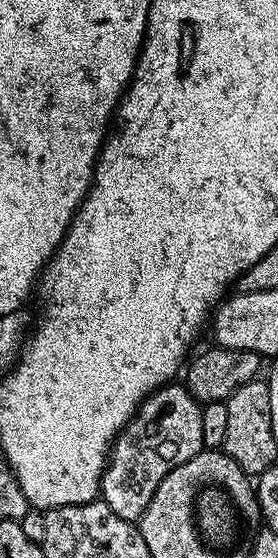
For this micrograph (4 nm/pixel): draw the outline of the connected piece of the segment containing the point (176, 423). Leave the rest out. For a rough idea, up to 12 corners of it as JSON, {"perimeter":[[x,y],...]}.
{"perimeter":[[160,387],[125,428],[105,502],[138,521],[157,485],[204,450],[200,404]]}

